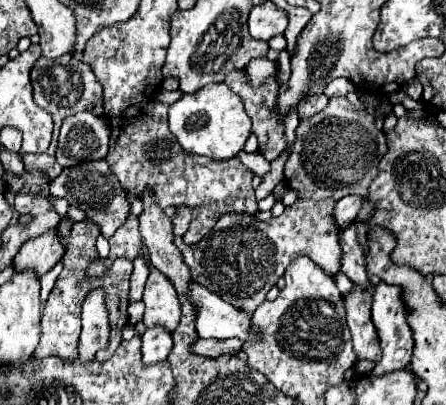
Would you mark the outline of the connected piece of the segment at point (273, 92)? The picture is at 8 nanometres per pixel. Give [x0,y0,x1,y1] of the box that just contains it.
[225,70,285,160]

